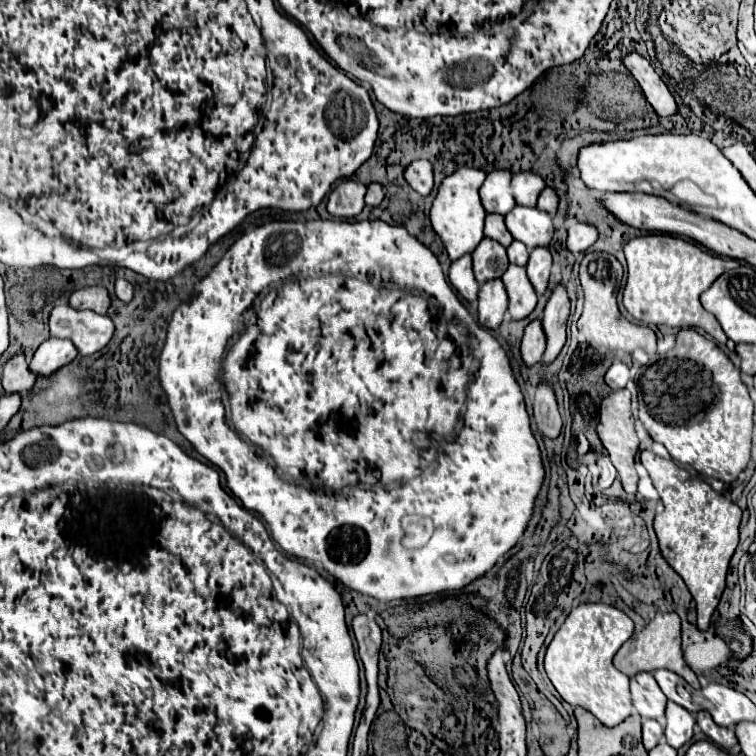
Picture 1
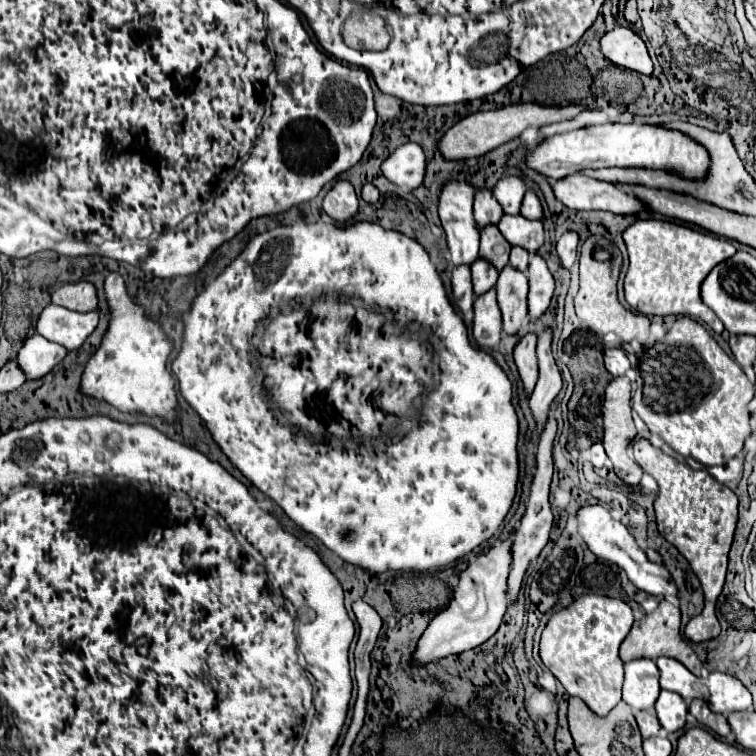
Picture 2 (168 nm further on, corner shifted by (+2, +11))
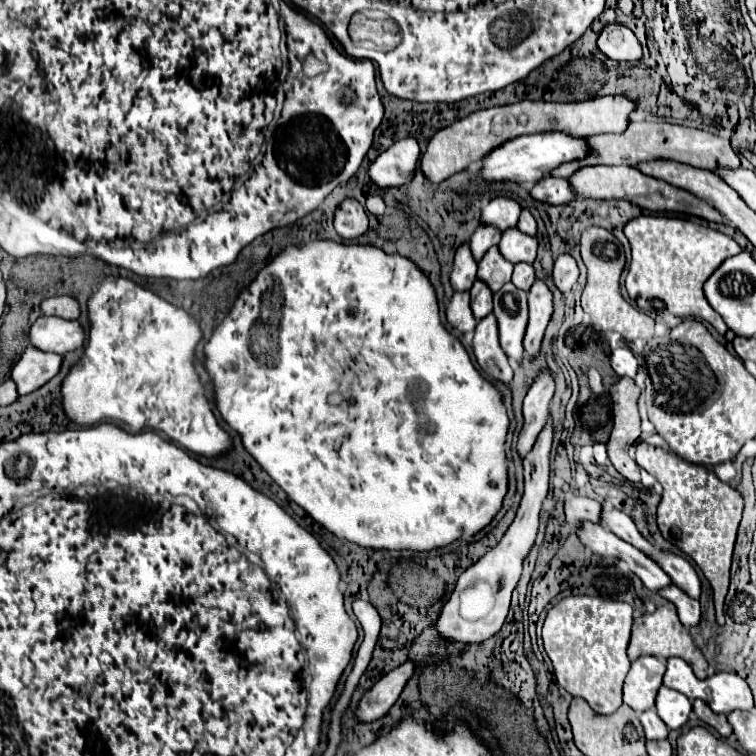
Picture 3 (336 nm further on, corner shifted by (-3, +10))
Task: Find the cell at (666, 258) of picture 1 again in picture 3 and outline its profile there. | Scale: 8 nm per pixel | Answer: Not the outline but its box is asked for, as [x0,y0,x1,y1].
[625,215,743,335]

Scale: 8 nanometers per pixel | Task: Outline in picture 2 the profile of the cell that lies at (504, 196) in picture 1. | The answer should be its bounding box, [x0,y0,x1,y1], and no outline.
[474,190,502,230]

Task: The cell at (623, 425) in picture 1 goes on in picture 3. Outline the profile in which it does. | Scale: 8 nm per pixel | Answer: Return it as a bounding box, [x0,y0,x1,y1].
[607,377,641,483]

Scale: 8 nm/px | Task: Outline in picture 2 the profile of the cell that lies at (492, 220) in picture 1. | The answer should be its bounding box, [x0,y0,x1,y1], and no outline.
[480,228,510,272]

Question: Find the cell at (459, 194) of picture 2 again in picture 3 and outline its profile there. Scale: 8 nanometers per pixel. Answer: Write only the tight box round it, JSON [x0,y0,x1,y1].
[451,243,477,291]

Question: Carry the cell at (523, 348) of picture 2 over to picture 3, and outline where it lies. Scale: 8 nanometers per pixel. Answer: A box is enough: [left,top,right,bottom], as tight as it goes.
[517,369,555,457]

